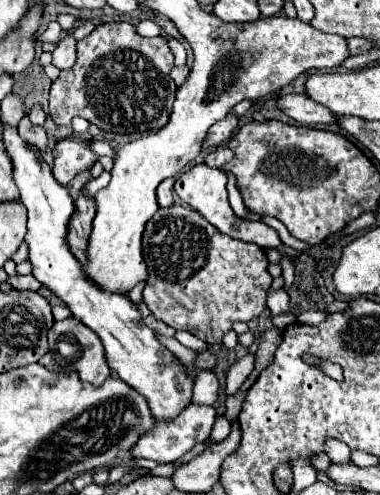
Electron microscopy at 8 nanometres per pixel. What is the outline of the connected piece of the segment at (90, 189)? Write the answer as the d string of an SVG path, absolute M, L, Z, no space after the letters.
M104 171L100 177L96 177L96 179L92 179L84 189L86 189L86 193L90 193L90 197L96 197L96 193L100 191L100 189L104 189L104 185L110 181L110 173L108 171Z

